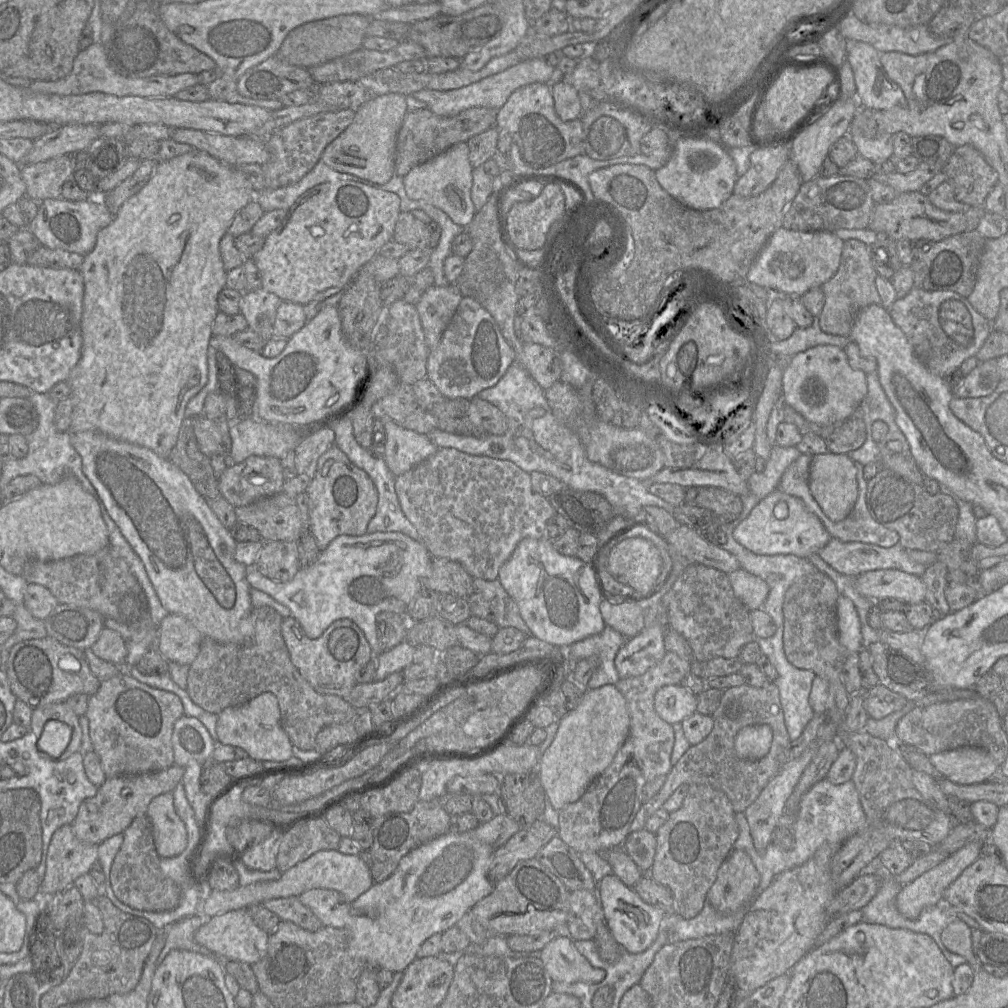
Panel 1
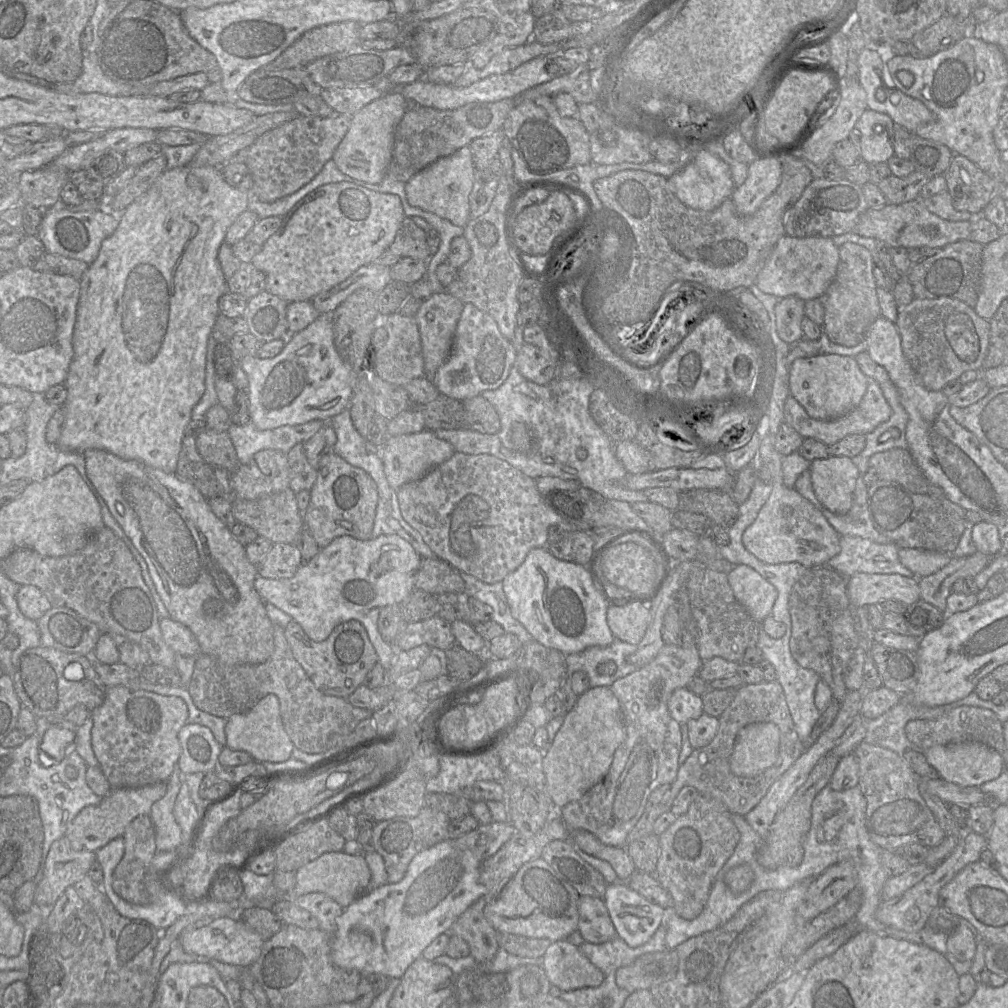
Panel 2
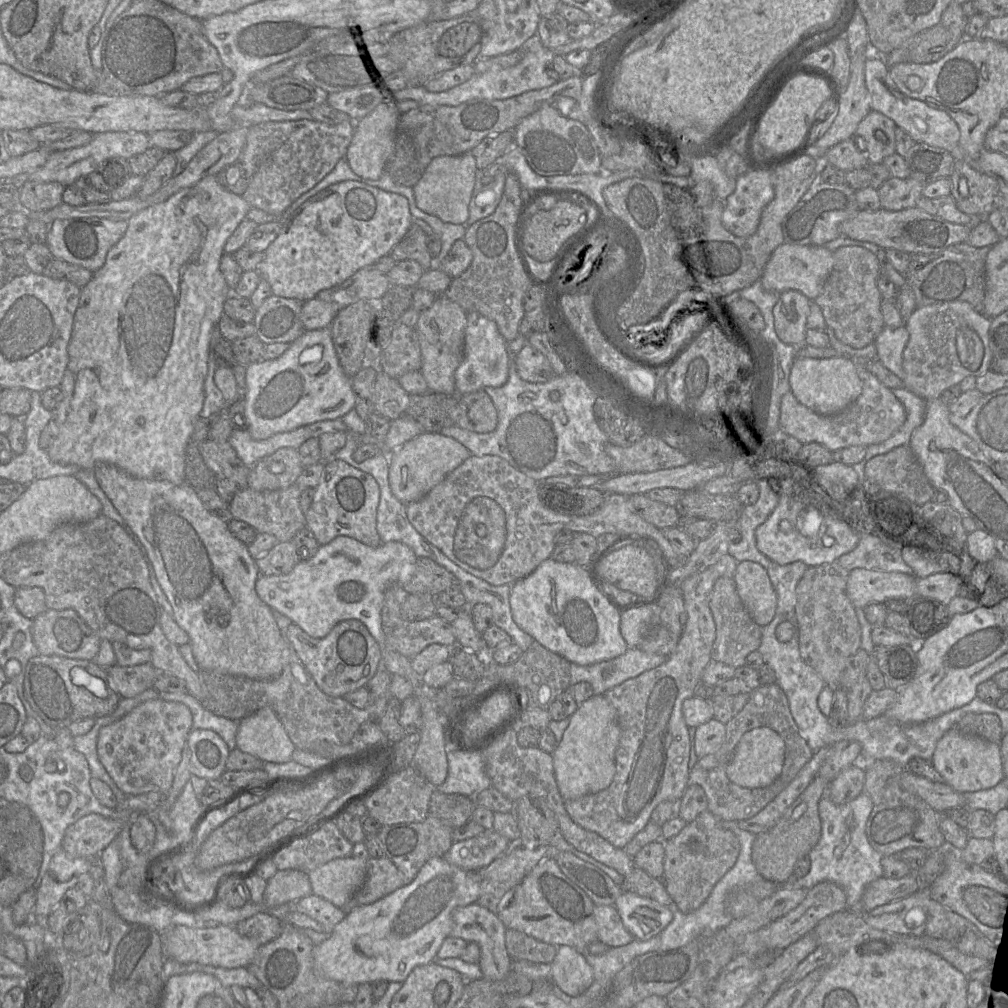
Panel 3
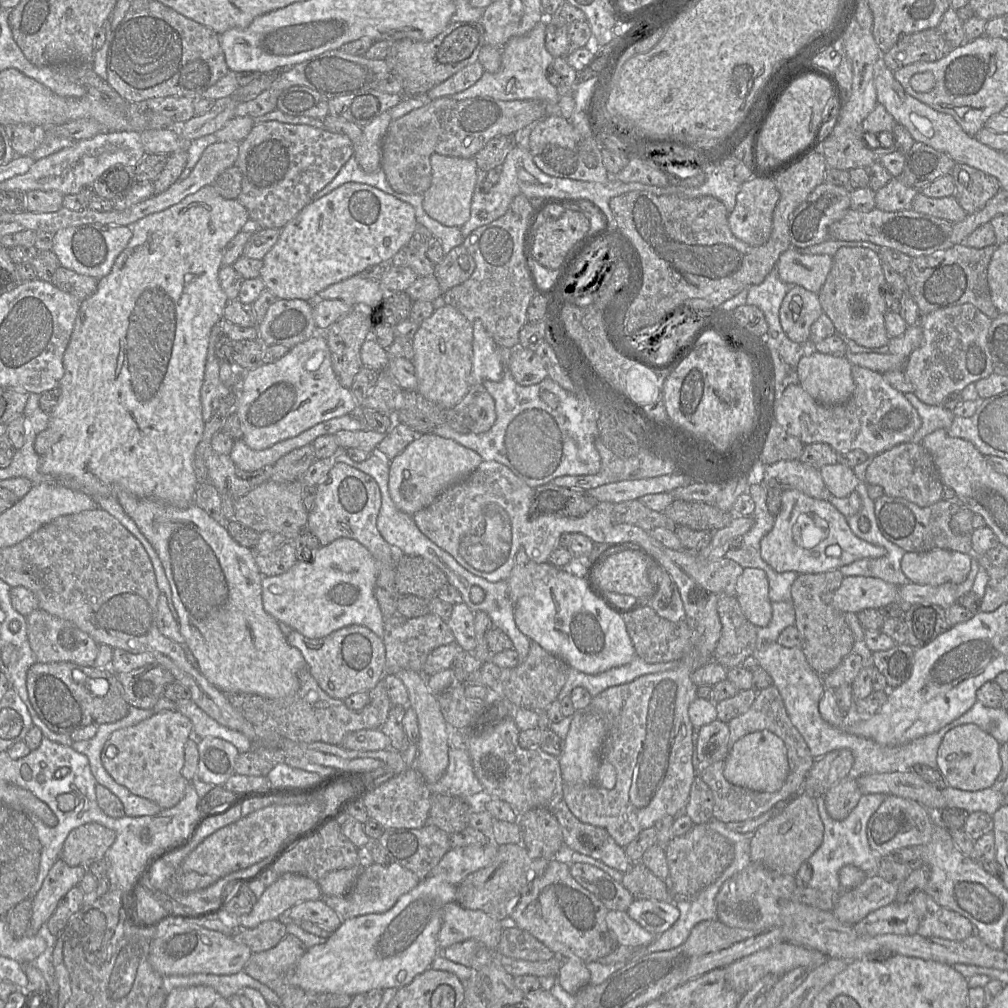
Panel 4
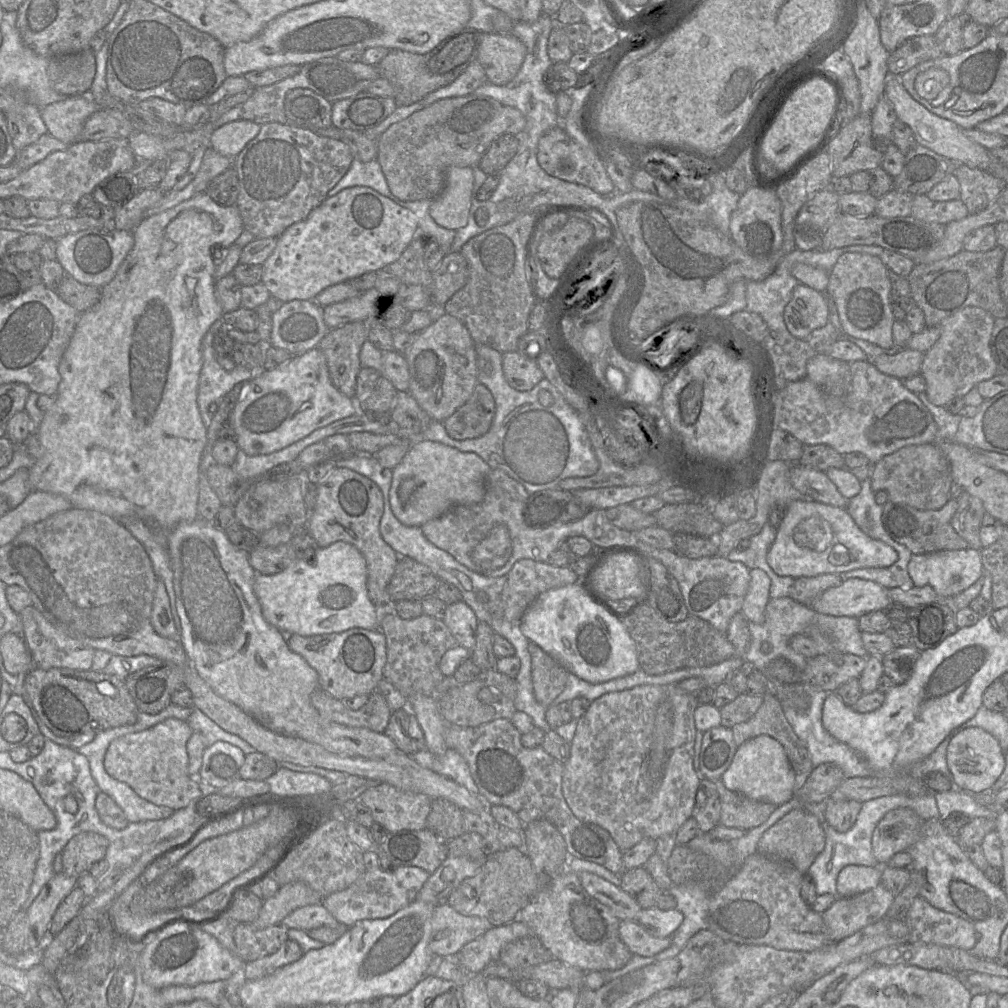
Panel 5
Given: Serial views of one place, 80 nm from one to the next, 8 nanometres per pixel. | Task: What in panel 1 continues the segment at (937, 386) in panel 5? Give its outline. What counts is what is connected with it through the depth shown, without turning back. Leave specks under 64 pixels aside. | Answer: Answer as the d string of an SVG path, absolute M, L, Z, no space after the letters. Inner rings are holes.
M914 287L889 309L921 363L934 375L945 378L968 358L975 356L992 330L992 322L979 314L968 299L953 291L926 291Z

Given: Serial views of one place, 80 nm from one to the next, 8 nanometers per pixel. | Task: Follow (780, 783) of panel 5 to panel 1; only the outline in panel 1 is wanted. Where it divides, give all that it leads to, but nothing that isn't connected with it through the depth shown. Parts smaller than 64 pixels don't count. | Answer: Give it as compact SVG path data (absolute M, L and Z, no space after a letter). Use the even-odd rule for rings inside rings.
M752 725L740 730L735 738L735 752L740 759L758 760L765 757L772 744L773 731L769 725Z

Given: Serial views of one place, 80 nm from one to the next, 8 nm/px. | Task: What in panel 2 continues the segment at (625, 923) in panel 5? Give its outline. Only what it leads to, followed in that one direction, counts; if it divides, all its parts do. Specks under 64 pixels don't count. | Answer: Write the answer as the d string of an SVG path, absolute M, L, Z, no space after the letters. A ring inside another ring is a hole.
M580 896L578 911L577 932L583 941L599 944L617 937L617 932L603 899Z

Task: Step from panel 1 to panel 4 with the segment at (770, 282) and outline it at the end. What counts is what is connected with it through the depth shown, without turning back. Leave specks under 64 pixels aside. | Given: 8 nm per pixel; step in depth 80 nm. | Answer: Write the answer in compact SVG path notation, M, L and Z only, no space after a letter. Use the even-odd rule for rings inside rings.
M789 247L787 250L782 252L775 264L775 268L783 282L788 285L800 285L805 289L818 294L830 272L833 257L827 254L803 254L799 249L803 248Z

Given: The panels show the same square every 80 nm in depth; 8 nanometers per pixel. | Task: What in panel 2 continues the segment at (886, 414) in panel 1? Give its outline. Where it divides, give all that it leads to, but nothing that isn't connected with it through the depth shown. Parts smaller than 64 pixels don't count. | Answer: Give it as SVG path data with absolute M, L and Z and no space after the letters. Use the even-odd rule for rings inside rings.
M891 381L880 382L879 385L892 413L886 422L865 435L864 449L851 458L860 474L865 474L869 469L869 460L873 454L895 448L908 449L906 440L908 414L900 403L899 392Z

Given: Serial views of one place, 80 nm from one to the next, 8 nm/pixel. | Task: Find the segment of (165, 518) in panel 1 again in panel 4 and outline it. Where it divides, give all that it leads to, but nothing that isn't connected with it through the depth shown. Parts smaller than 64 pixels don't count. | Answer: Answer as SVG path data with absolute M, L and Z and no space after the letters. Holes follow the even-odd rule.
M113 485L113 496L151 543L162 562L171 588L172 602L179 616L179 630L185 639L185 644L197 660L198 670L223 693L252 693L271 699L294 696L299 689L297 673L299 670L306 668L306 662L301 652L288 643L287 637L282 633L278 621L264 610L261 587L263 576L256 564L254 551L237 543L228 533L226 523L216 521L195 503L188 508L180 509L155 499L139 498L120 485Z

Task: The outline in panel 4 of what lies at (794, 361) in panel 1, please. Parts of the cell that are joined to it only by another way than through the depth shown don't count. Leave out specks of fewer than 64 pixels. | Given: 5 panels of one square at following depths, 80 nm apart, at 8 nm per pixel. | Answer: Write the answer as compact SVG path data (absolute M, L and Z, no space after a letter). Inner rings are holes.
M809 350L797 366L798 383L825 405L845 403L855 390L852 364L844 356Z

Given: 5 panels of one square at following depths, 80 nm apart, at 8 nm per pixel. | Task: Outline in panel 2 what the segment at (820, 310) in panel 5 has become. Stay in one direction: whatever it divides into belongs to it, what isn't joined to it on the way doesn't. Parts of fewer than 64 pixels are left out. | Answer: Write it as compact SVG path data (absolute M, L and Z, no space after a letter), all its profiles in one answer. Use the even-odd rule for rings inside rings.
M796 296L779 298L775 306L776 329L788 344L804 338L801 322L805 316L805 301Z

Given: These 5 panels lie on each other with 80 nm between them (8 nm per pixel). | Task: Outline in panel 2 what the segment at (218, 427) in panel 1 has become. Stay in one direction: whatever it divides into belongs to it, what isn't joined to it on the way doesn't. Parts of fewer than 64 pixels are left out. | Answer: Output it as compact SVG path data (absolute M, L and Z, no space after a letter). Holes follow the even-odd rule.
M205 428L197 434L196 446L202 458L213 468L223 468L232 474L243 465L227 431L216 432Z

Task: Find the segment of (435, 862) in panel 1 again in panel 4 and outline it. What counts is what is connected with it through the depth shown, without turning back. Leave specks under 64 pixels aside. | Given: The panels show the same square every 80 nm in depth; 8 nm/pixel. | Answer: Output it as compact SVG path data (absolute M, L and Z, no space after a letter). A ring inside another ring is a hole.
M429 875L419 882L419 884L410 890L409 892L403 894L395 903L395 905L384 913L372 913L365 914L357 917L353 917L347 920L343 920L340 926L334 930L326 941L322 944L312 946L307 949L303 956L299 959L297 964L292 970L292 983L299 986L305 991L316 992L316 993L340 993L347 994L350 996L355 996L357 994L367 994L373 989L387 989L387 988L401 988L409 984L415 976L424 972L428 969L433 960L440 954L440 947L438 944L438 933L442 925L442 914L443 907L450 902L454 902L456 899L457 886L447 883L441 880L439 877L434 877Z

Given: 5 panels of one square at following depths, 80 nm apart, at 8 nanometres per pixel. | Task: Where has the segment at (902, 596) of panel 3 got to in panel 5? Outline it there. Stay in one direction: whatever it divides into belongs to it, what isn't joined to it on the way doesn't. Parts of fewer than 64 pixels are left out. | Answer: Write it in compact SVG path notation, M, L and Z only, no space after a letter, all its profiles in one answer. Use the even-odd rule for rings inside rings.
M850 578L831 587L815 598L810 607L824 615L859 618L892 604L888 589L861 578Z

